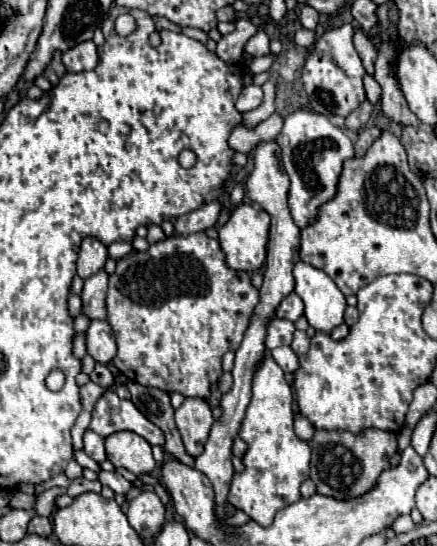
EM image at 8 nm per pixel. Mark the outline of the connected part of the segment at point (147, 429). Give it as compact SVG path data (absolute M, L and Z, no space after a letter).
M106 390L92 410L92 422L90 428L100 434L102 438L120 432L130 430L148 440L152 446L164 444L164 434L158 426L154 426L136 406L132 400L122 400L116 396L116 392Z

